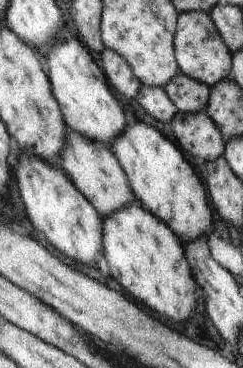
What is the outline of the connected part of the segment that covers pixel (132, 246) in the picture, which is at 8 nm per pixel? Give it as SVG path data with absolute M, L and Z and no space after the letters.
M137 200L102 218L102 258L107 260L111 276L129 294L149 308L181 322L195 310L198 286L179 237Z

